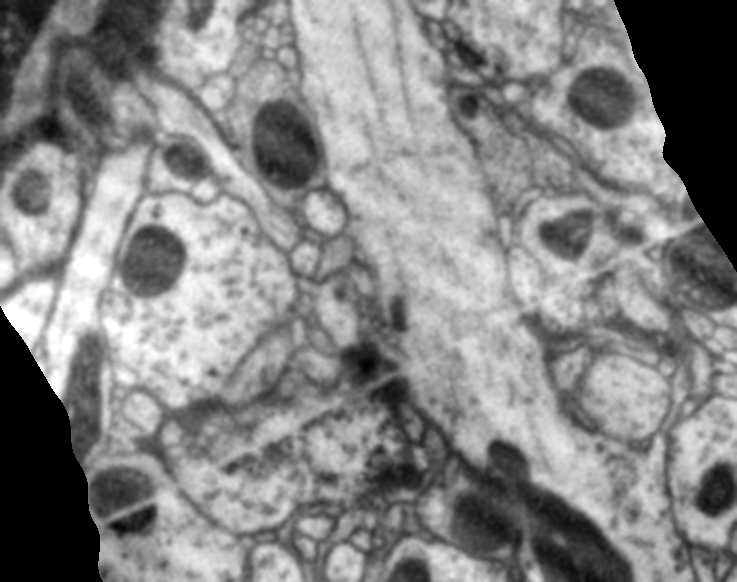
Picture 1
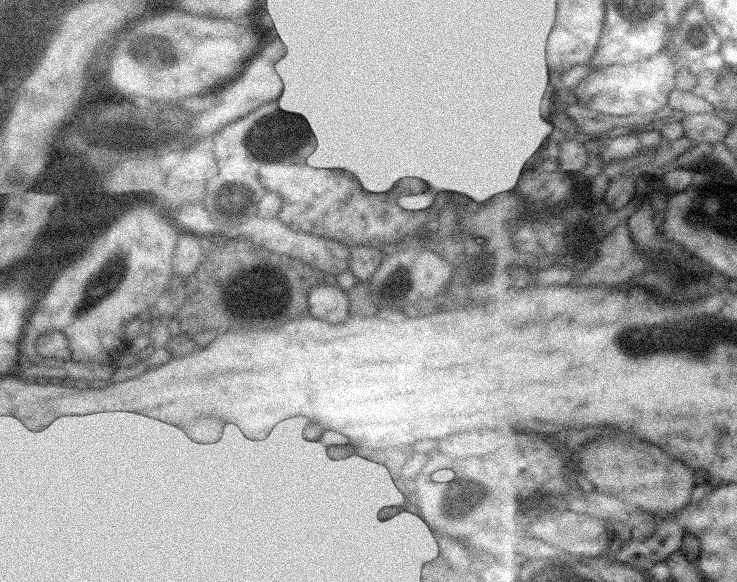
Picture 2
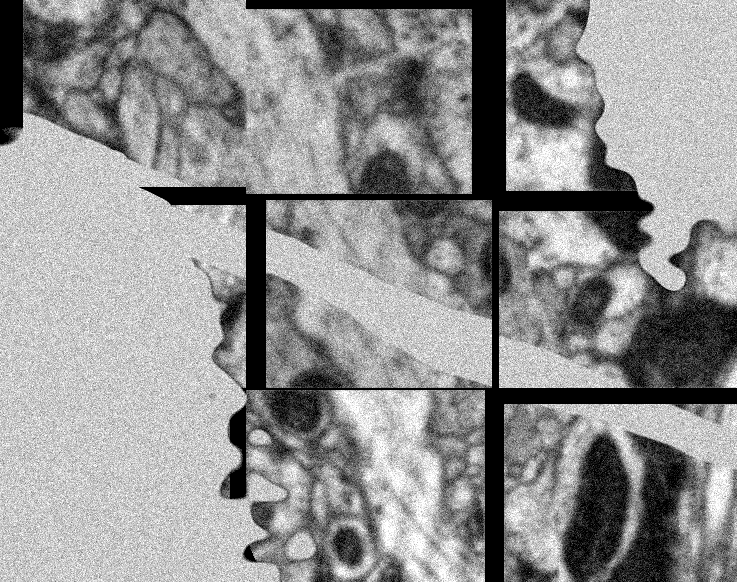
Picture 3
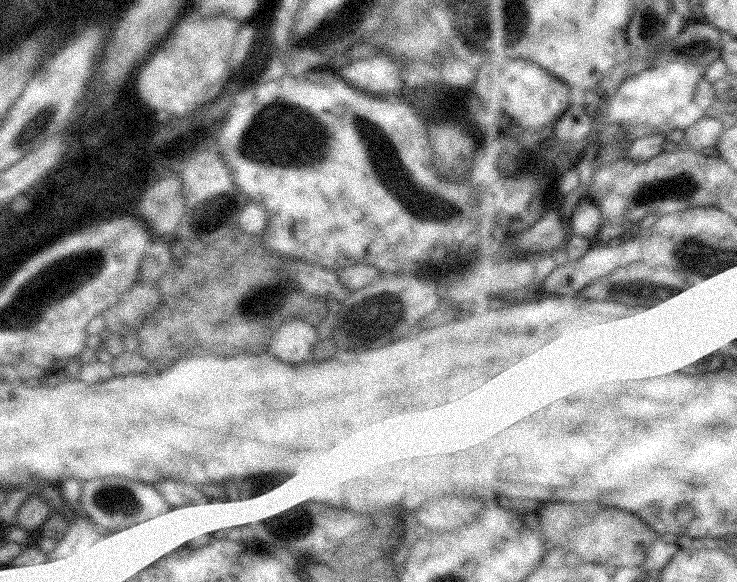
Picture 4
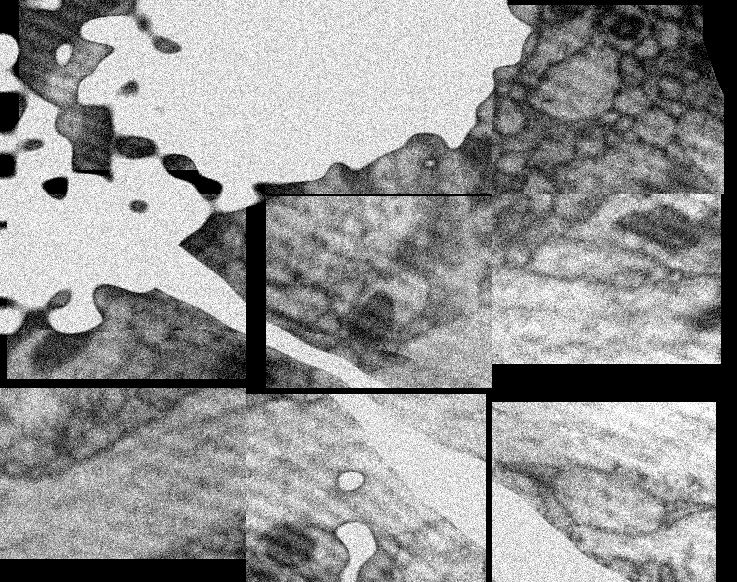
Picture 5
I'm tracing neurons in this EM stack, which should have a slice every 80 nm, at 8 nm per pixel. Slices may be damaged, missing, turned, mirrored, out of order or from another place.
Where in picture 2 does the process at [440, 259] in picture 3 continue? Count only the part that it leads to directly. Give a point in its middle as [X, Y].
[329, 304]

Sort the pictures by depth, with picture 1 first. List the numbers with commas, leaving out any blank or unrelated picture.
1, 2, 5, 4, 3

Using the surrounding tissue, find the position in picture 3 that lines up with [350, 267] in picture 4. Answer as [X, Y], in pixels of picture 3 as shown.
[449, 189]

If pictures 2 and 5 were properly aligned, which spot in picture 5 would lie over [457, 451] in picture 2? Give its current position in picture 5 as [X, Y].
[436, 551]

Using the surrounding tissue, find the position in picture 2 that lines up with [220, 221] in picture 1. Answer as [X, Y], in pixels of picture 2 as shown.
[298, 203]

